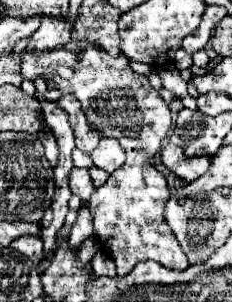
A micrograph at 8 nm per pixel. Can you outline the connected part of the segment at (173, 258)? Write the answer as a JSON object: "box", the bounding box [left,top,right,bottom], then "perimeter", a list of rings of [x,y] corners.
{"box":[21,41,189,275],"perimeter":[[[75,41],[55,51],[45,51],[39,57],[27,55],[21,73],[31,81],[37,75],[45,75],[63,93],[73,93],[81,101],[89,123],[103,131],[103,137],[117,137],[127,153],[127,161],[109,175],[87,203],[93,213],[99,249],[111,255],[117,265],[117,275],[127,275],[143,259],[153,259],[169,269],[187,269],[189,261],[163,215],[169,199],[167,179],[155,165],[155,157],[171,129],[171,111],[149,81],[129,67],[125,55],[111,57],[97,45]]]}

